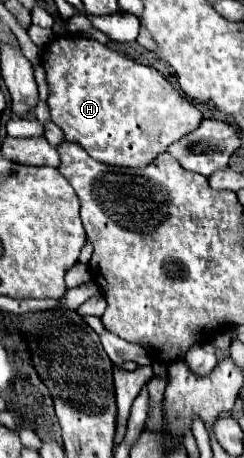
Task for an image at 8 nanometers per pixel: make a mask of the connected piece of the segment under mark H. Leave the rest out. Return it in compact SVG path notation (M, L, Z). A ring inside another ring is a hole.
M62 35L44 51L42 59L50 91L48 105L52 121L64 131L68 141L78 143L100 163L116 167L148 165L158 153L166 151L168 145L194 131L202 119L202 113L194 107L194 103L180 97L180 93L154 67L140 65L94 39Z

